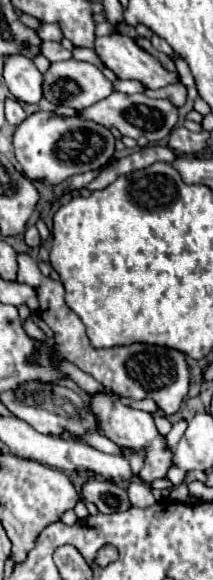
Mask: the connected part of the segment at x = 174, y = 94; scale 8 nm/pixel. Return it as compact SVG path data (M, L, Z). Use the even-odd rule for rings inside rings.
M172 84L172 86L166 86L164 90L144 90L144 94L148 98L166 98L170 100L176 108L182 108L184 102L186 102L186 86L184 84Z

